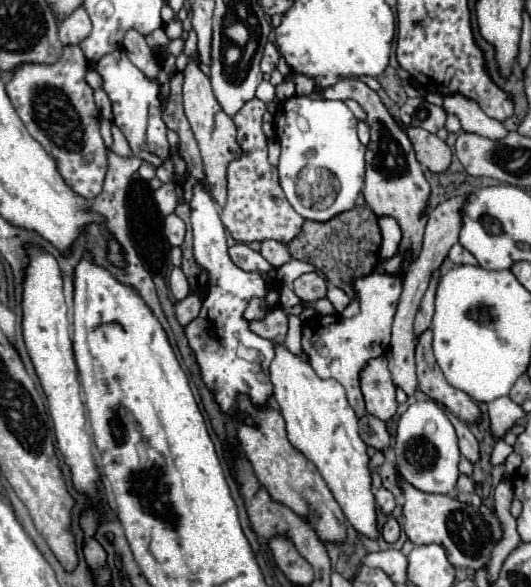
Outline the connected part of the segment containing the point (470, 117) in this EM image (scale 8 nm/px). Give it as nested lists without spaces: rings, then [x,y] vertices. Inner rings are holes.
[[[451,94],[443,98],[443,108],[449,114],[455,114],[461,120],[461,128],[465,132],[473,132],[491,140],[499,140],[503,136],[507,136],[505,126],[493,118],[489,118],[479,104],[475,104],[475,100],[467,100],[465,96],[459,94]]]

